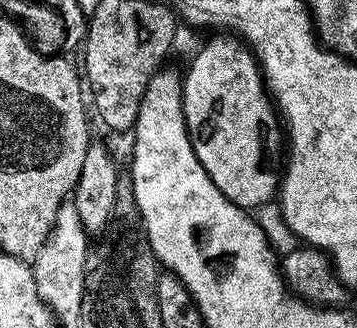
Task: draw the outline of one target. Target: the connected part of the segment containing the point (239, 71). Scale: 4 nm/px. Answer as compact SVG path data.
M235 36L211 37L215 38L209 39L196 52L195 59L192 60L187 74L185 70L185 73L182 75L183 115L185 116L185 124L187 125L187 135L193 144L193 152L197 156L197 160L201 160L201 168L205 168L205 172L209 172L209 180L213 180L213 184L217 184L217 188L221 188L221 192L225 192L225 196L229 196L229 200L238 202L244 208L258 208L261 204L272 201L276 197L281 181L281 159L285 154L285 134L281 129L281 119L263 85L263 76L259 69L259 64L255 61L255 56L251 53L250 49Z

